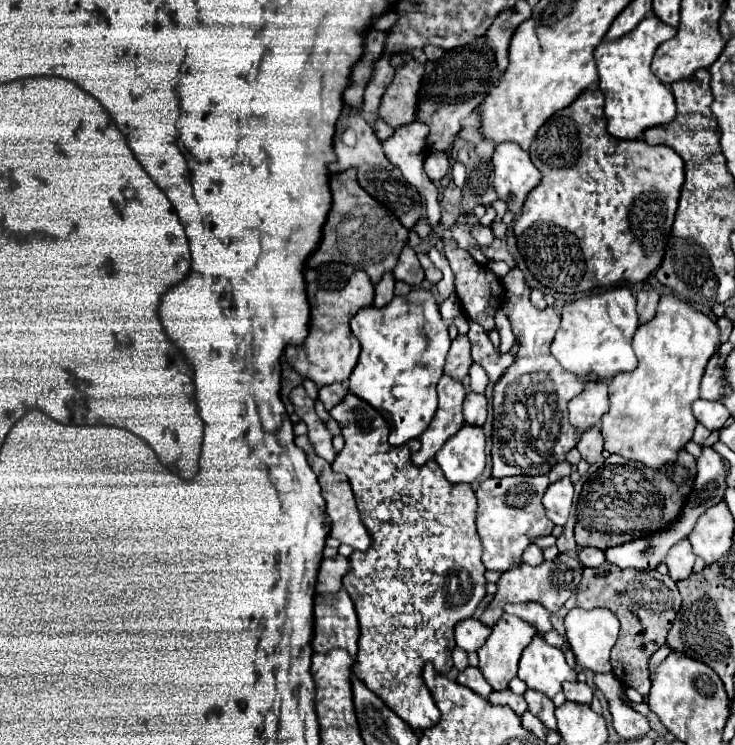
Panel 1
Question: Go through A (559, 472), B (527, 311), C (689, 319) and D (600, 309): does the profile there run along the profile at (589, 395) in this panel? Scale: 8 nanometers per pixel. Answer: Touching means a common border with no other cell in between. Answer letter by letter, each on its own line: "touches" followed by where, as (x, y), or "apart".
A: apart
B: touches (568, 411)
C: touches (608, 402)
D: touches (599, 378)

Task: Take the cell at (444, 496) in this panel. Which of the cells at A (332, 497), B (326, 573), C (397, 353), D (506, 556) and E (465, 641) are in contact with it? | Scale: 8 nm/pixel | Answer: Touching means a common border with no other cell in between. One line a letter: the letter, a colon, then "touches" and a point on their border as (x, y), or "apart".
A: touches (356, 506)
B: touches (345, 573)
C: touches (380, 414)
D: touches (478, 533)
E: touches (455, 626)

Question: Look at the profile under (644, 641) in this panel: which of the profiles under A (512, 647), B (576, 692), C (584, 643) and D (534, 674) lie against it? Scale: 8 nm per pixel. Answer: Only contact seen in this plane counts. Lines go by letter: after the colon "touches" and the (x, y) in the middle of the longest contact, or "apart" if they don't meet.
A: apart
B: apart
C: touches (618, 631)
D: apart

